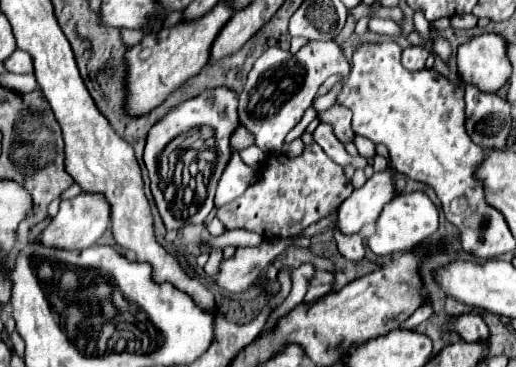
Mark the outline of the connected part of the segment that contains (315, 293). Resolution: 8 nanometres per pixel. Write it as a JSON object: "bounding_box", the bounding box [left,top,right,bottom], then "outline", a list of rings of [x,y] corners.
{"bounding_box":[303,284,332,303],"outline":[[[332,284],[311,286],[307,291],[303,301],[306,303],[312,303],[313,301],[319,299],[323,295],[329,293],[332,289]]]}

